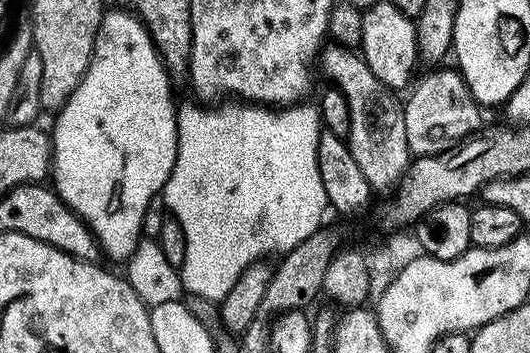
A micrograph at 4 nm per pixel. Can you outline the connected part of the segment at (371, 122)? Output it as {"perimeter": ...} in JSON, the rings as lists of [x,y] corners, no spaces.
{"perimeter":[[[336,44],[326,45],[319,56],[319,68],[333,82],[332,85],[343,91],[347,96],[348,108],[351,111],[351,132],[346,138],[351,156],[355,159],[355,164],[363,171],[363,176],[368,180],[368,184],[375,192],[381,193],[385,190],[392,191],[400,185],[402,176],[408,170],[411,161],[409,145],[407,144],[406,118],[404,109],[396,93],[389,86],[383,84],[378,77],[367,67],[364,57],[354,49]]]}

